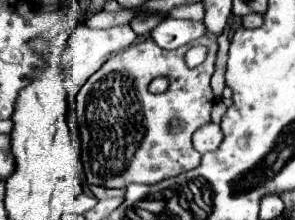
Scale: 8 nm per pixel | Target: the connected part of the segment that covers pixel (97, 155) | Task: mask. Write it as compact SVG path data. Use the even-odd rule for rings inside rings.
M152 37L130 45L128 49L112 55L78 91L78 119L80 119L80 139L82 139L82 163L86 181L100 187L126 189L130 183L152 185L168 177L176 177L188 169L200 165L202 155L192 147L192 133L210 123L210 111L214 105L214 93L210 89L210 77L214 73L214 61L218 53L218 43L212 37L200 37L178 49L160 49ZM194 45L206 45L208 57L196 69L188 69L184 63L184 53ZM156 77L166 77L170 87L166 93L152 95L148 85Z

